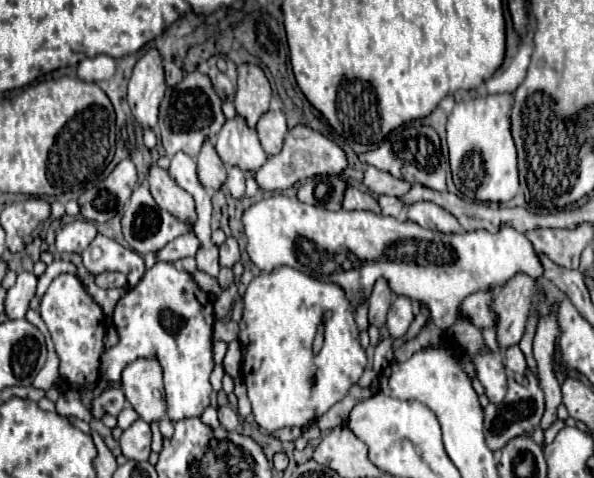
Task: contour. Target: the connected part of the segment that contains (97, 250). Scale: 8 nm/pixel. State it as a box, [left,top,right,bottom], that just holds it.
[81,234,145,286]

